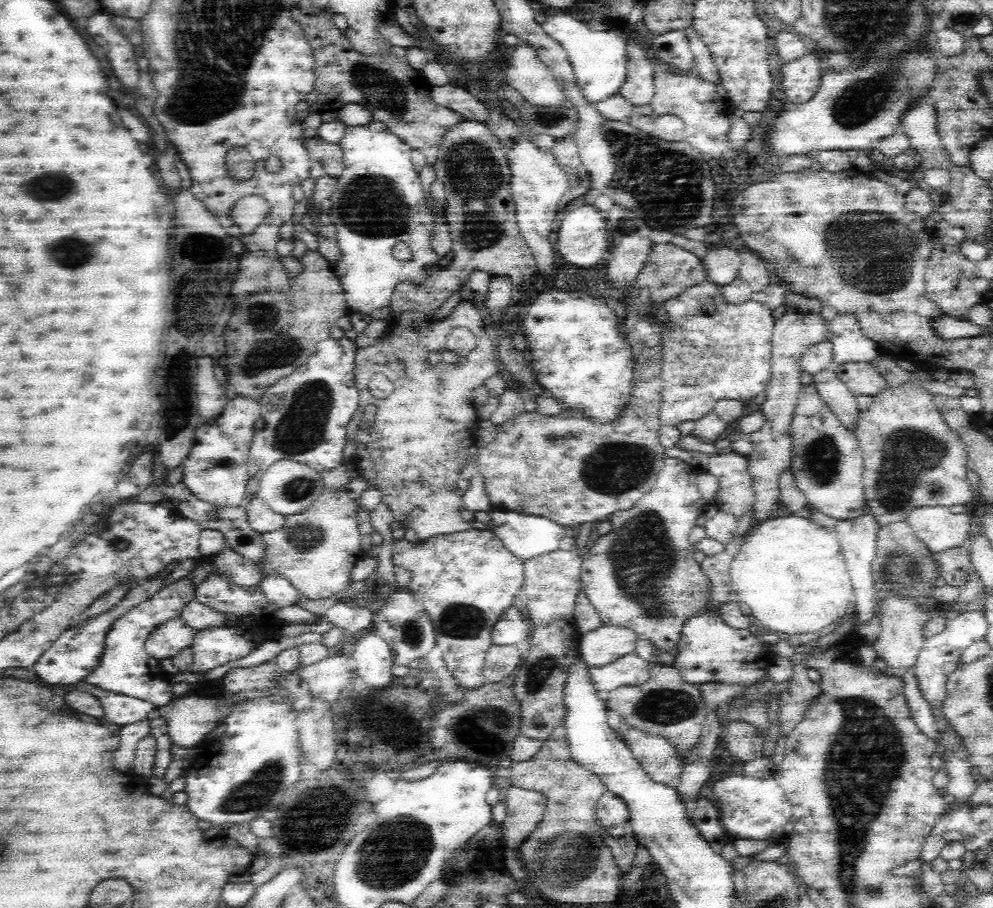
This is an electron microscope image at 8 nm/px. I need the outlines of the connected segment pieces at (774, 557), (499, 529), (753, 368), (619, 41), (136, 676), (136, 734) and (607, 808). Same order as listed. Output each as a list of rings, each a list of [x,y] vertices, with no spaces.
[[[798,516],[762,522],[736,554],[730,570],[732,586],[740,602],[750,606],[754,624],[782,638],[820,632],[828,624],[842,620],[850,602],[856,600],[848,576],[836,530]]]
[[[492,508],[492,530],[504,544],[504,548],[526,562],[532,556],[544,556],[560,550],[560,542],[566,538],[562,524],[548,518],[526,516],[520,512],[498,512]]]
[[[702,282],[702,284],[696,284],[692,288],[688,288],[686,292],[678,294],[676,296],[676,316],[670,316],[670,324],[662,324],[662,410],[660,410],[660,426],[678,426],[686,420],[700,420],[704,418],[706,414],[714,412],[716,404],[720,400],[738,400],[738,402],[746,402],[746,400],[752,400],[756,394],[760,392],[766,392],[768,390],[768,384],[772,380],[772,336],[774,336],[774,330],[776,328],[776,316],[774,316],[774,310],[766,308],[766,304],[762,302],[756,302],[756,300],[748,300],[744,304],[730,304],[724,294],[722,294],[722,286],[718,284],[712,284],[712,282]]]
[[[636,4],[634,12],[626,16],[626,20],[618,28],[608,28],[604,32],[592,30],[590,24],[580,22],[570,14],[558,14],[542,22],[544,32],[564,46],[576,82],[590,104],[598,104],[602,100],[608,100],[610,96],[620,94],[620,88],[628,78],[628,40],[632,40],[630,34],[638,30],[640,12],[642,12],[642,4]]]
[[[190,572],[188,576],[174,580],[172,584],[168,584],[166,588],[162,588],[158,594],[154,594],[152,598],[136,604],[134,608],[130,608],[126,614],[118,616],[108,634],[106,634],[106,648],[102,654],[100,664],[94,668],[94,672],[90,672],[90,676],[84,680],[90,686],[98,686],[100,690],[106,692],[116,692],[122,696],[132,696],[132,698],[140,698],[140,700],[150,700],[152,704],[170,704],[172,698],[172,688],[168,692],[164,688],[164,678],[158,676],[158,670],[162,668],[162,664],[152,658],[146,652],[146,638],[162,624],[166,624],[172,618],[180,618],[184,608],[196,598],[196,586],[194,586],[194,572]]]
[[[140,720],[134,724],[126,724],[120,728],[120,748],[114,752],[116,758],[116,770],[122,770],[126,774],[132,774],[134,770],[134,758],[136,758],[136,748],[138,742],[146,736],[150,736],[150,720]]]
[[[606,790],[598,800],[598,820],[600,826],[604,826],[606,832],[616,840],[630,832],[630,808],[620,796],[610,790]]]

